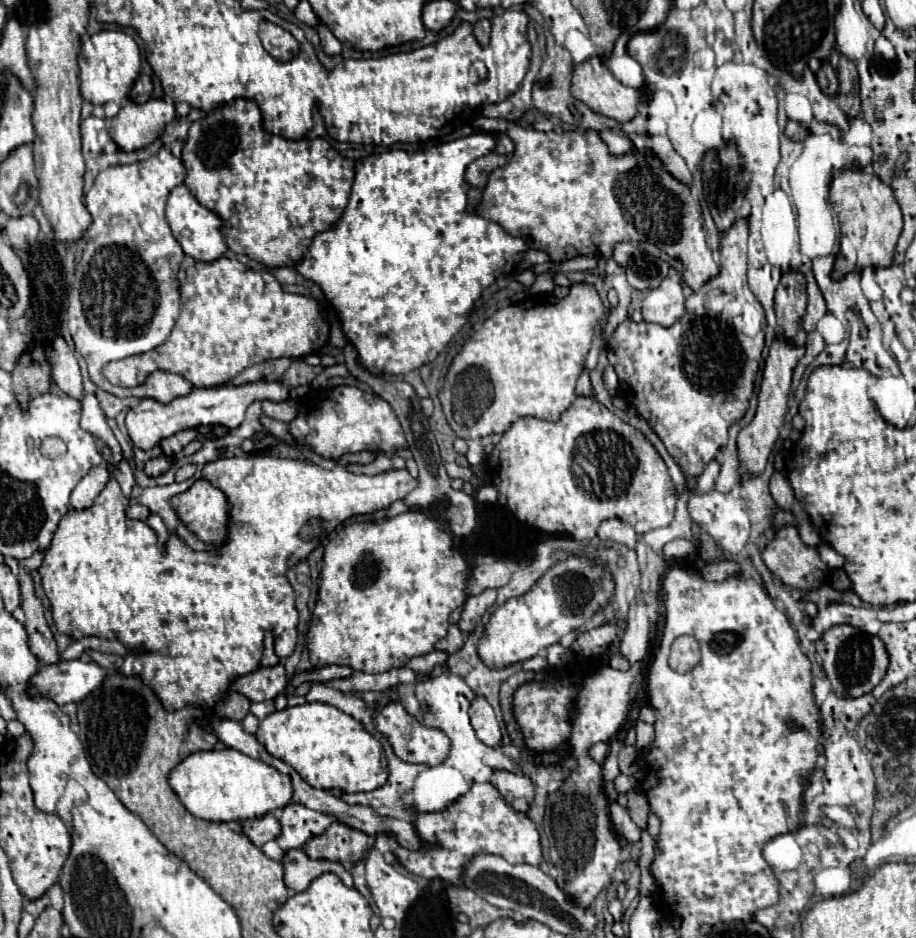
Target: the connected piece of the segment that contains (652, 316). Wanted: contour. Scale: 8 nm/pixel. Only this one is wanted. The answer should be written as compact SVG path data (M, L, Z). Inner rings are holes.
M665 277L657 289L647 291L641 311L645 321L671 327L685 313L685 295L681 283Z

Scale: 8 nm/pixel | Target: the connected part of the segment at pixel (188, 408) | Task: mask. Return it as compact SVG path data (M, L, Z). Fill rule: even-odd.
M253 381L245 385L221 385L211 389L193 389L185 397L173 399L169 405L161 405L151 399L141 399L141 403L133 409L129 409L129 415L125 419L129 435L133 443L141 449L153 449L161 439L171 437L173 433L181 429L193 429L199 425L225 425L229 429L235 429L241 425L243 415L247 407L253 401L285 401L289 399L291 385L285 385L281 381Z

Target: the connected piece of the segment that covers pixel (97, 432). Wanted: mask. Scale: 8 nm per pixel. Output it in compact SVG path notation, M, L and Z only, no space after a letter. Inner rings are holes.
M85 393L83 399L81 399L81 405L83 405L81 427L91 433L91 435L103 439L103 441L109 445L109 449L111 449L111 459L113 459L115 463L119 463L119 461L123 459L123 453L121 453L121 447L119 447L117 439L115 439L113 433L111 433L111 427L107 425L105 413L103 413L97 397Z

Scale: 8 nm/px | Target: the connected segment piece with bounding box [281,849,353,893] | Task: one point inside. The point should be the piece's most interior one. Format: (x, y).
(299, 870)

